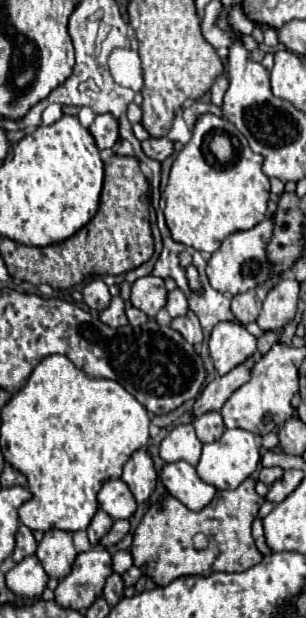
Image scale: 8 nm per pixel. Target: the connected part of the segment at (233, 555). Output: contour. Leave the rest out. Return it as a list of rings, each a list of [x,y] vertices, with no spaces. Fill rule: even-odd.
[[[246,478],[236,490],[218,492],[200,512],[188,510],[172,496],[164,496],[152,504],[134,532],[130,548],[134,566],[138,566],[142,574],[150,576],[158,586],[168,586],[172,580],[182,576],[210,576],[212,572],[244,572],[252,568],[262,560],[262,554],[254,544],[250,524],[264,502],[264,498],[256,494],[254,484],[254,478]],[[198,532],[208,536],[206,550],[196,550],[192,544],[192,538]]]

